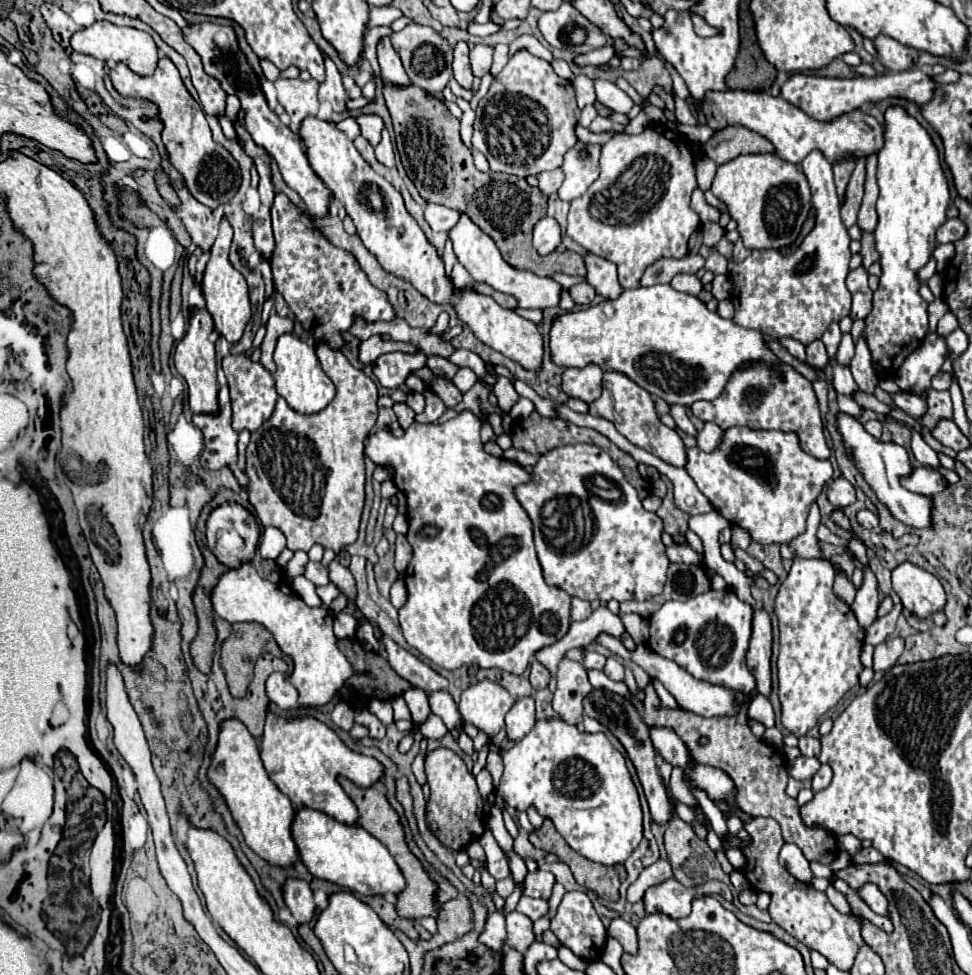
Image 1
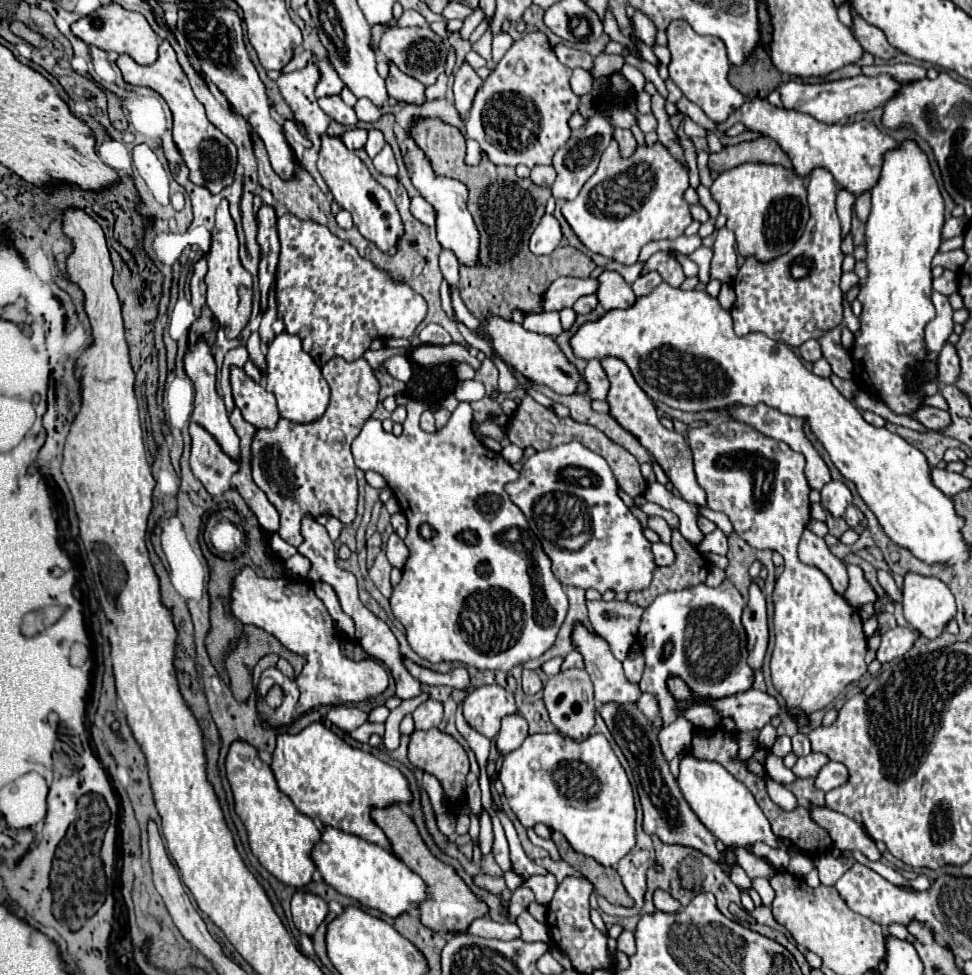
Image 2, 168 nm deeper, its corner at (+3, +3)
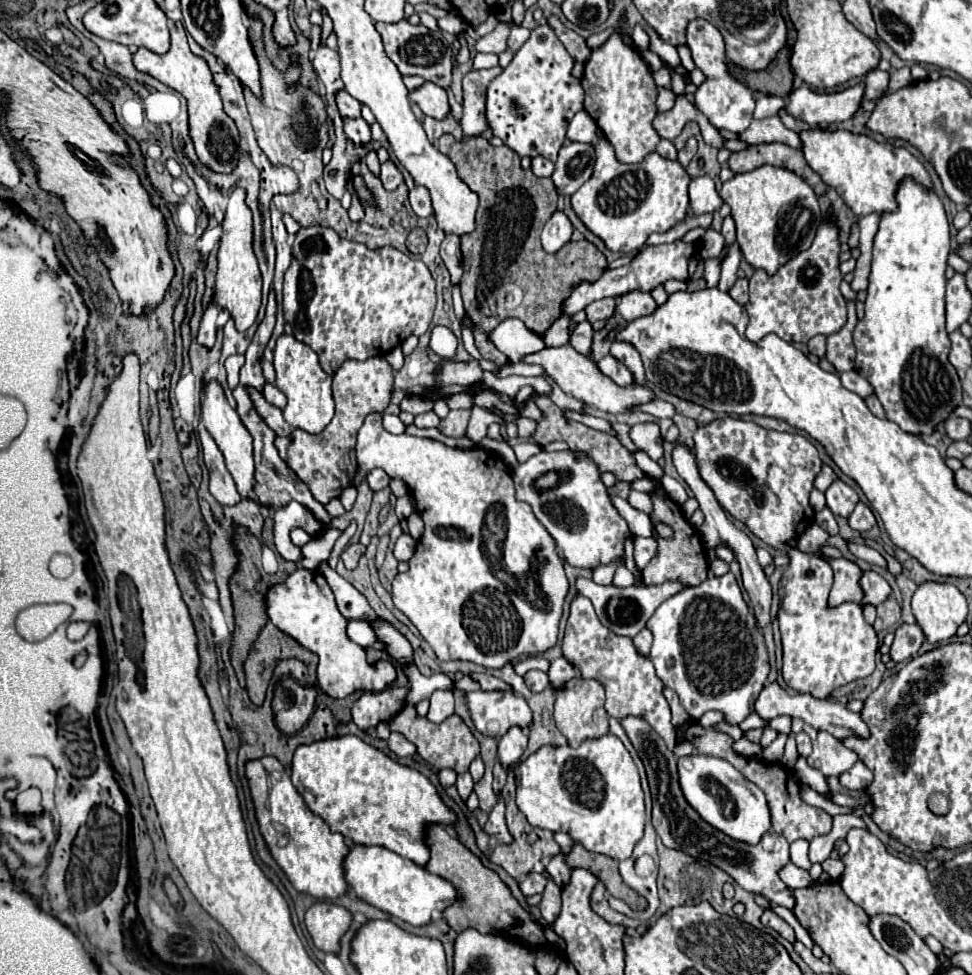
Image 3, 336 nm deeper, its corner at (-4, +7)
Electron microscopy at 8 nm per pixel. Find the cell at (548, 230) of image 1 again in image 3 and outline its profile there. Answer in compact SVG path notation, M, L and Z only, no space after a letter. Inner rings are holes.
M555 211L553 217L547 221L541 233L541 245L547 253L557 253L573 233L573 225L563 211Z

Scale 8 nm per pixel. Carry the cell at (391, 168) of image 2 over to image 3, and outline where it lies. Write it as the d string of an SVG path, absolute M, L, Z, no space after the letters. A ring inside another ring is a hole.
M391 159L381 165L381 175L379 175L379 179L381 179L383 187L389 189L389 191L391 191L391 189L397 189L397 187L403 183L403 175L401 175L401 171L397 169L397 165L395 165Z

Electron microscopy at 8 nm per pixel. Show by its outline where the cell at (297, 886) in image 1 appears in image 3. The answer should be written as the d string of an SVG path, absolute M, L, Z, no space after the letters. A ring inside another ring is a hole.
M315 901L305 913L305 925L317 949L337 953L339 937L351 925L351 913L329 901Z

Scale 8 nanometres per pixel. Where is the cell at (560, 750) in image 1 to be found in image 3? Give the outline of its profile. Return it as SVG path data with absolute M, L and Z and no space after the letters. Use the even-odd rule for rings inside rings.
M607 733L601 739L583 741L577 749L573 749L571 745L543 745L527 759L517 763L513 773L517 783L517 807L533 827L569 833L569 837L581 843L587 851L609 855L615 861L631 857L633 847L643 837L645 805L639 773L629 751L613 733Z

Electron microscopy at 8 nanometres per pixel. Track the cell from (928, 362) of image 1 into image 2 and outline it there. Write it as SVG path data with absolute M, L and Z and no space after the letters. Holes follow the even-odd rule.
M932 293L932 303L936 310L936 319L928 323L926 327L926 345L928 345L928 359L936 361L942 345L948 341L952 329L954 329L954 321L952 321L952 307L946 295L942 293Z

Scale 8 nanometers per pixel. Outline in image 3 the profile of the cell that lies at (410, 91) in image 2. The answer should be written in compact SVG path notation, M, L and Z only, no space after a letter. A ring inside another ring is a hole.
M425 81L421 87L409 91L409 101L417 103L425 115L435 117L435 119L443 119L449 111L447 91L441 89L439 85L431 85L429 81Z

